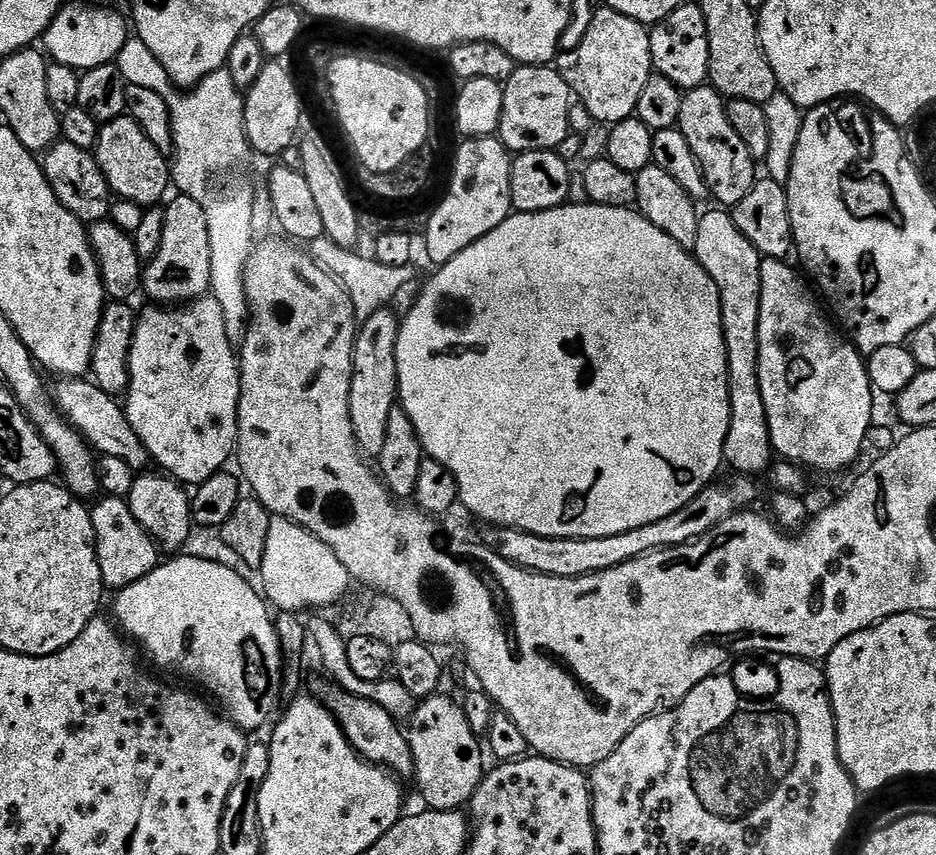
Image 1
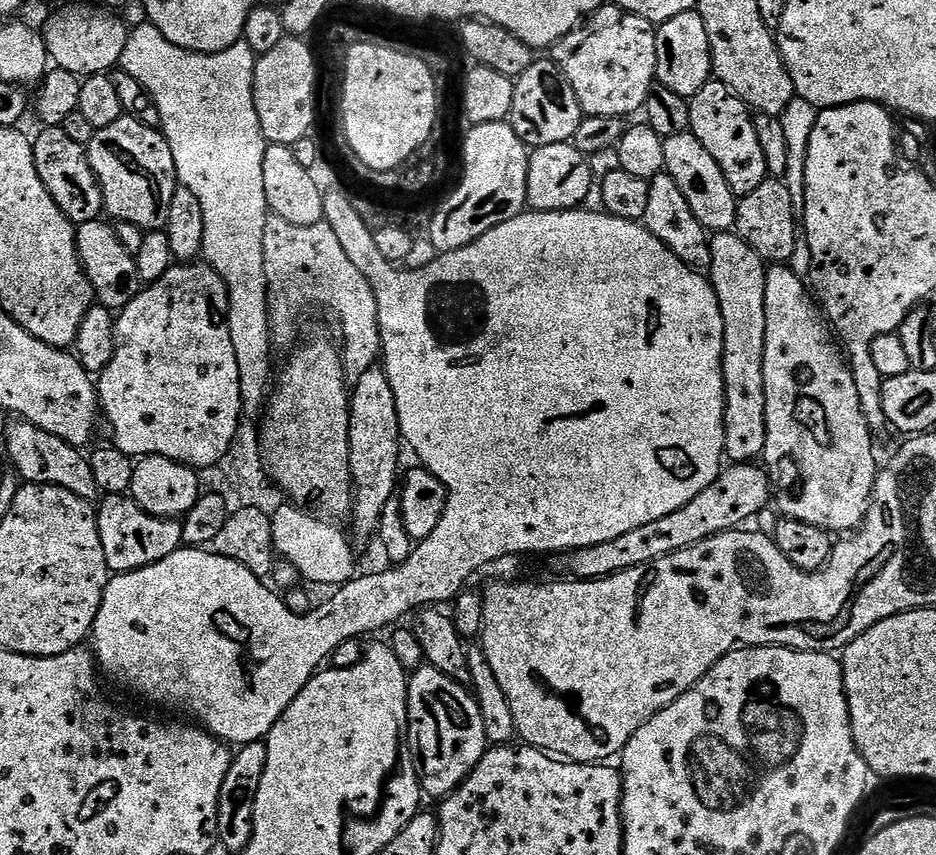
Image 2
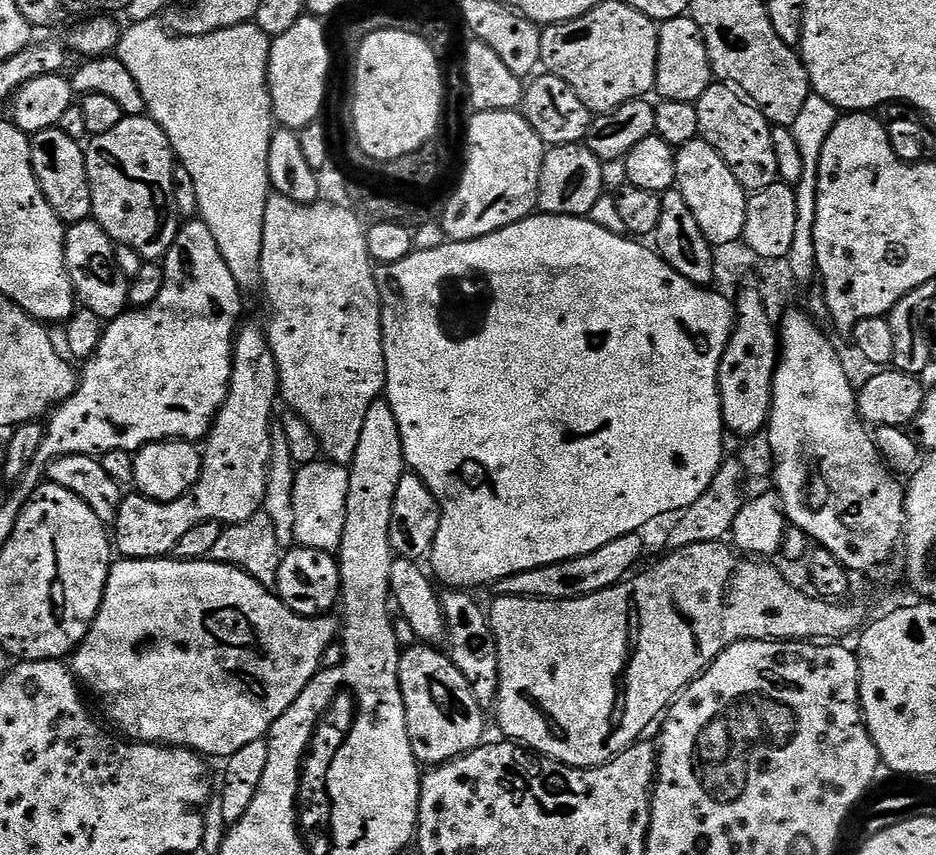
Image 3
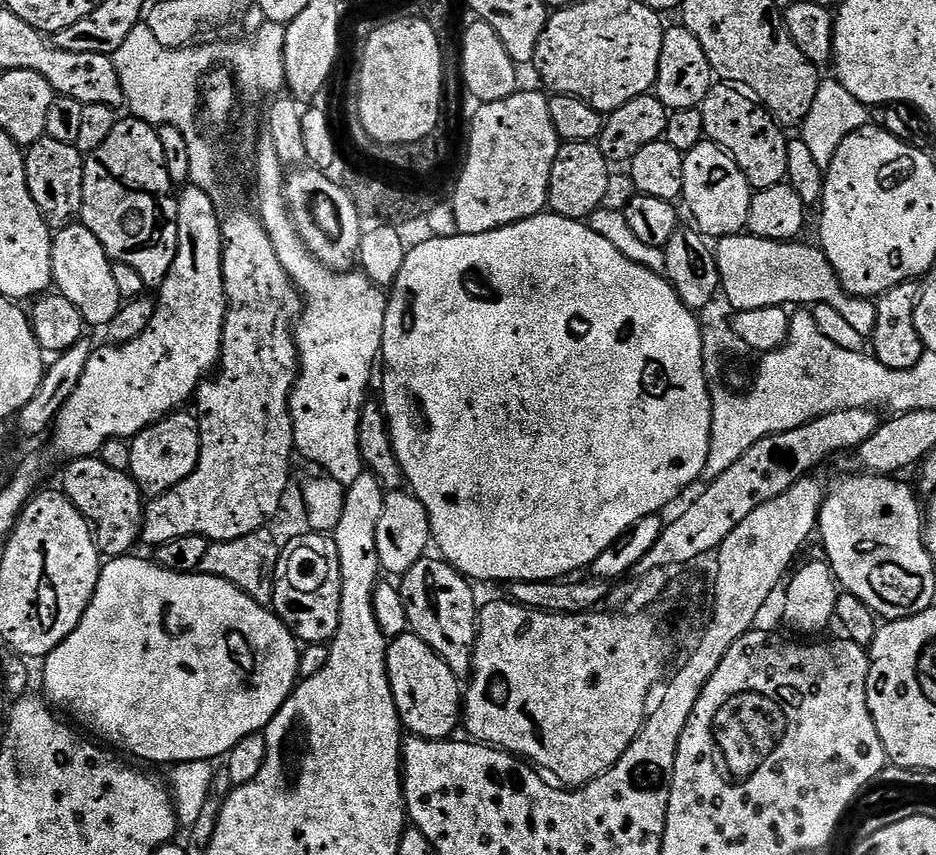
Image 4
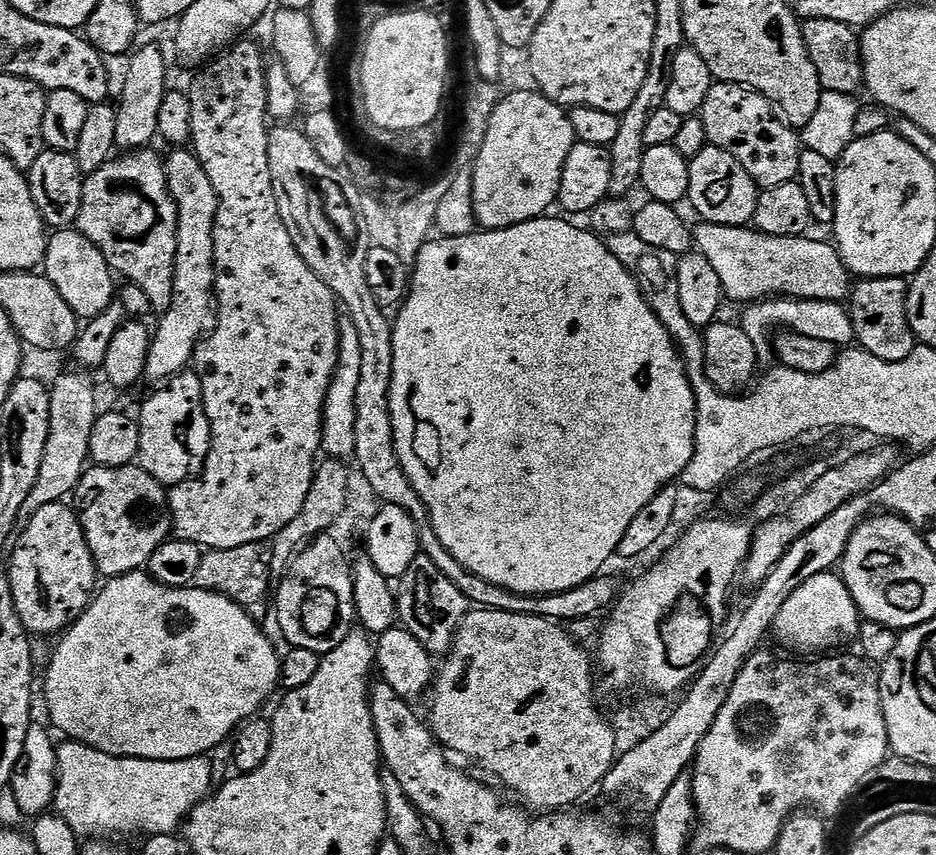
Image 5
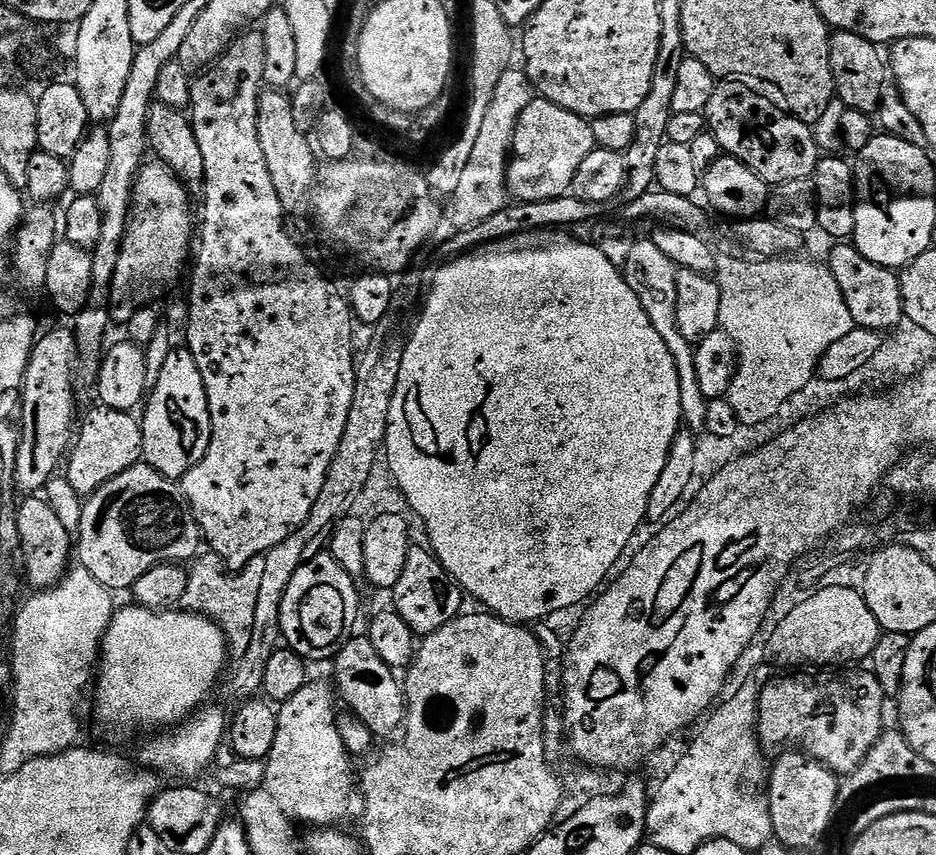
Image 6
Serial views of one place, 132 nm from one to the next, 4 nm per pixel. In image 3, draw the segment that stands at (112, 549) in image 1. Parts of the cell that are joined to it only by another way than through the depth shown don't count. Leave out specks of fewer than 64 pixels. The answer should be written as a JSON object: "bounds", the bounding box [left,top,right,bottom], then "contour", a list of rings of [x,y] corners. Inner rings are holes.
{"bounds":[114,329,280,560],"contour":[[[239,329],[232,350],[232,377],[228,383],[228,396],[216,416],[212,429],[208,431],[206,443],[202,448],[204,461],[200,471],[200,480],[182,498],[174,502],[158,504],[156,501],[139,494],[125,495],[120,501],[118,518],[114,525],[114,548],[125,560],[158,560],[175,553],[178,542],[202,522],[218,522],[222,526],[246,522],[261,511],[266,498],[268,485],[268,463],[272,457],[272,430],[274,421],[272,411],[278,404],[280,375],[274,362],[274,354],[268,345],[265,329]]]}

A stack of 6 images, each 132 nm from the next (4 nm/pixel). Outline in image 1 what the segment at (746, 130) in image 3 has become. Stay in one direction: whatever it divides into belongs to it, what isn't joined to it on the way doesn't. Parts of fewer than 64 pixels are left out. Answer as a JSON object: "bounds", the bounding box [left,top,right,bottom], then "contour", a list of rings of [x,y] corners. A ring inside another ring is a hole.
{"bounds":[678,86,758,206],"contour":[[[711,86],[687,89],[682,95],[682,114],[678,127],[687,144],[690,145],[690,150],[694,150],[694,158],[698,158],[698,166],[702,166],[709,197],[713,201],[716,199],[720,203],[717,205],[720,206],[735,206],[738,202],[742,202],[742,198],[746,198],[746,194],[750,194],[750,190],[756,185],[758,161],[752,157],[750,150],[746,150],[746,142],[742,142],[742,138],[734,130],[734,125],[728,117],[725,97],[720,95],[719,90]]]}

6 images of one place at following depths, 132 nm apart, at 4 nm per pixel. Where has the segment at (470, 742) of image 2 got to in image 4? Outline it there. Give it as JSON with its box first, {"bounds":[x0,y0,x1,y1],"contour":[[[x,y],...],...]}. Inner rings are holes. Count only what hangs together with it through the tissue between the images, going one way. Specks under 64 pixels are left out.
{"bounds":[388,632,462,740],"contour":[[[403,632],[388,645],[388,681],[405,733],[427,740],[447,740],[462,724],[462,684],[446,662],[422,638]]]}

